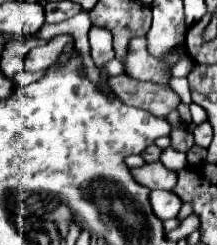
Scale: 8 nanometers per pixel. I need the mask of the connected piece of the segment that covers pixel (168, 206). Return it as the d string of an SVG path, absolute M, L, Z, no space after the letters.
M151 191L151 207L155 215L163 221L175 217L181 209L183 201L173 191Z

